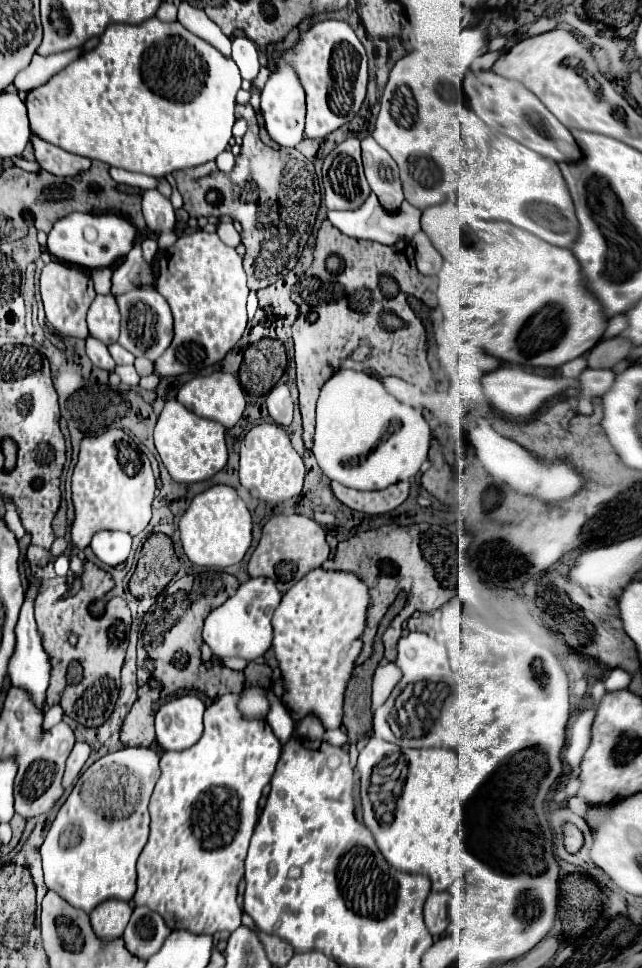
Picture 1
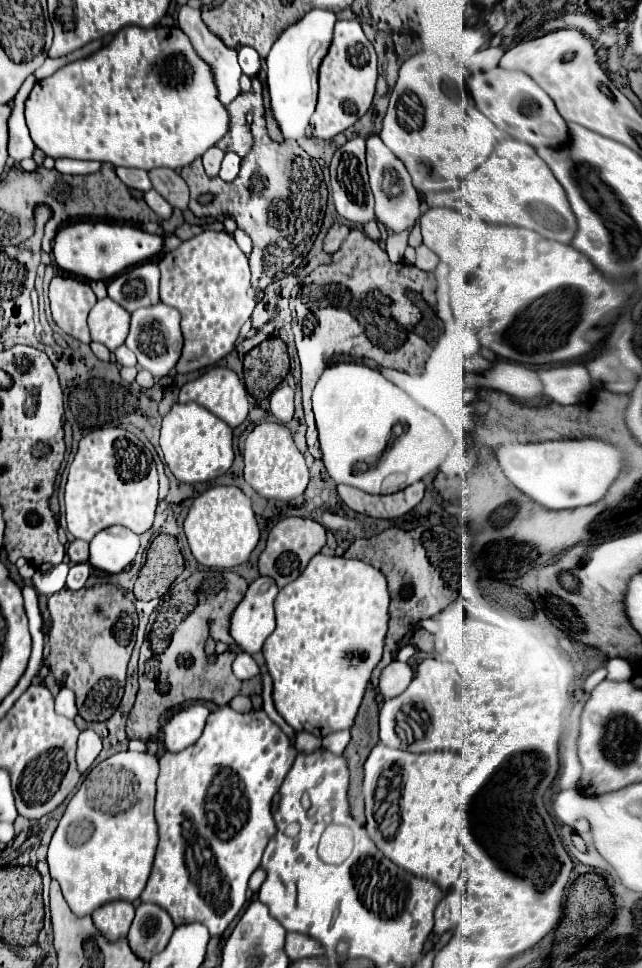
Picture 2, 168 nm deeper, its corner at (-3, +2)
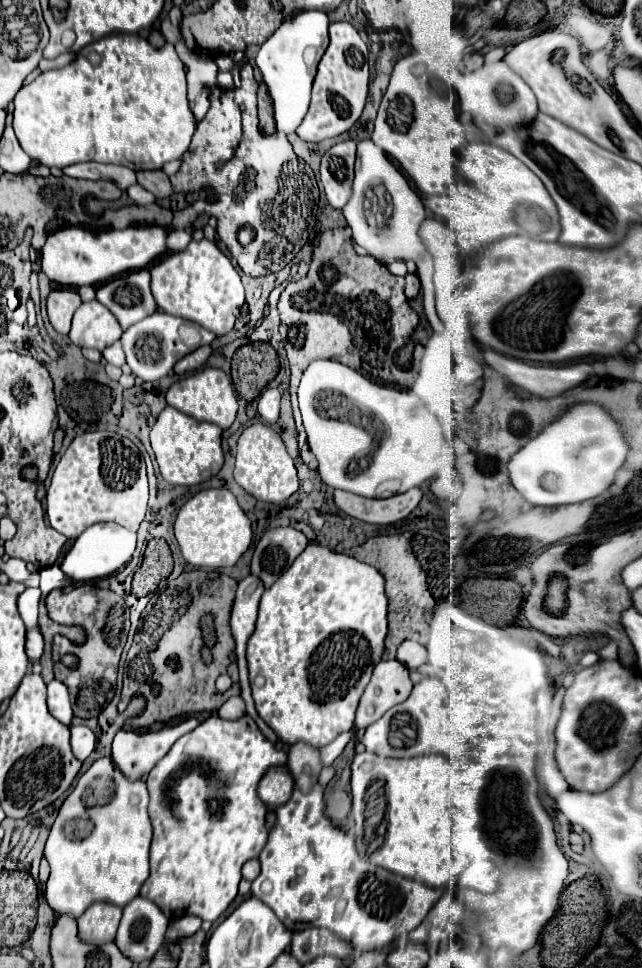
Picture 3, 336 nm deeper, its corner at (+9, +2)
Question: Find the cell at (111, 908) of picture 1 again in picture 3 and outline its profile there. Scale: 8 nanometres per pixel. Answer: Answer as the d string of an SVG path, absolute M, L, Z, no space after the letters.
M97 902L89 906L79 918L79 936L89 944L107 944L113 942L117 926L121 920L121 908L107 902Z

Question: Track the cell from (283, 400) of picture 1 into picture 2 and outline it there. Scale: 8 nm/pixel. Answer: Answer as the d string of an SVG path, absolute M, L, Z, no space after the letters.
M281 384L273 390L271 412L283 424L287 424L293 418L293 390L287 384Z

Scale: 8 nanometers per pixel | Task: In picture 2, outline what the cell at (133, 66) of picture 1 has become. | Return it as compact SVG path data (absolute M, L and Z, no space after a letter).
M127 26L95 54L71 62L53 76L41 80L25 102L25 120L31 138L45 156L99 160L127 168L183 168L215 142L229 126L229 114L217 98L211 68L195 54L181 28Z

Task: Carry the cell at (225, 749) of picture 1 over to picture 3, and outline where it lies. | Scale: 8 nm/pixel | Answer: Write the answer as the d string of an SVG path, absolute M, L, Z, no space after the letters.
M213 714L209 716L205 722L201 722L195 730L191 730L189 734L185 734L183 738L179 738L171 752L161 758L153 770L149 772L147 776L147 788L149 788L149 796L151 796L151 802L149 802L149 816L151 816L151 822L153 822L153 842L151 842L151 876L145 880L145 884L141 886L141 892L139 896L141 898L149 898L151 902L155 902L161 912L173 922L173 920L179 920L179 918L185 918L185 916L197 916L201 918L203 922L215 922L225 910L227 906L233 902L233 898L237 896L237 886L241 882L241 866L253 858L253 856L259 856L261 848L265 846L265 840L267 840L267 826L265 826L265 814L267 814L267 808L265 804L261 802L261 798L257 796L257 784L259 780L265 776L265 772L269 768L277 768L277 766L285 766L287 764L287 754L283 750L279 750L273 742L269 742L261 730L257 728L255 720L245 714L241 716L239 720L223 720L221 716Z

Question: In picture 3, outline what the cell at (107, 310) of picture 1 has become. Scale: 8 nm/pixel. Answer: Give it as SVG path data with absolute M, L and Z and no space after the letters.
M97 300L83 302L75 316L69 338L79 348L95 348L103 352L107 346L119 340L121 326L117 318Z

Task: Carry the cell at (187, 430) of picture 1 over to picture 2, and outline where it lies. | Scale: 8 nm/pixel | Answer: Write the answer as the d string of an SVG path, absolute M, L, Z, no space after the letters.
M195 402L175 404L163 418L161 450L165 454L169 470L179 482L209 482L225 474L233 464L233 430L207 408Z

